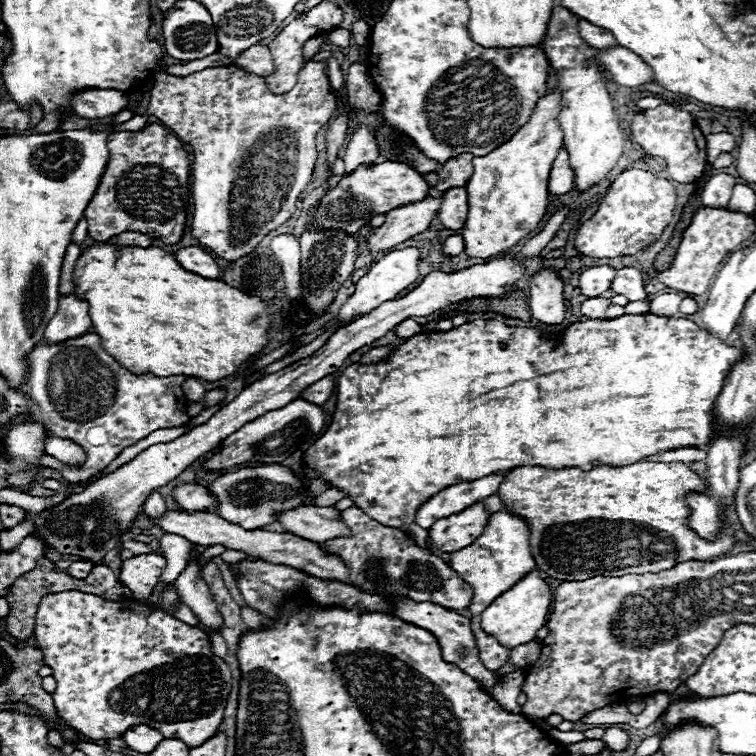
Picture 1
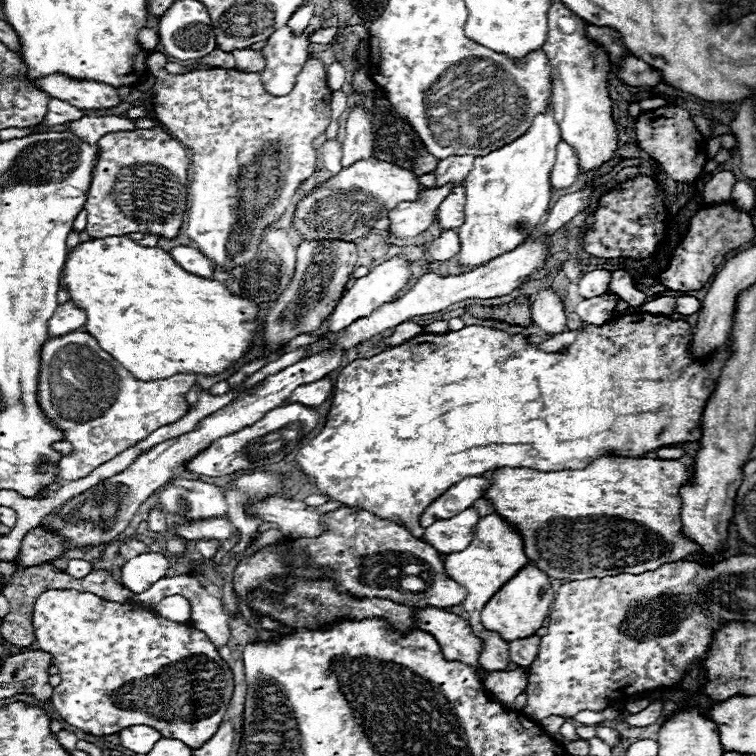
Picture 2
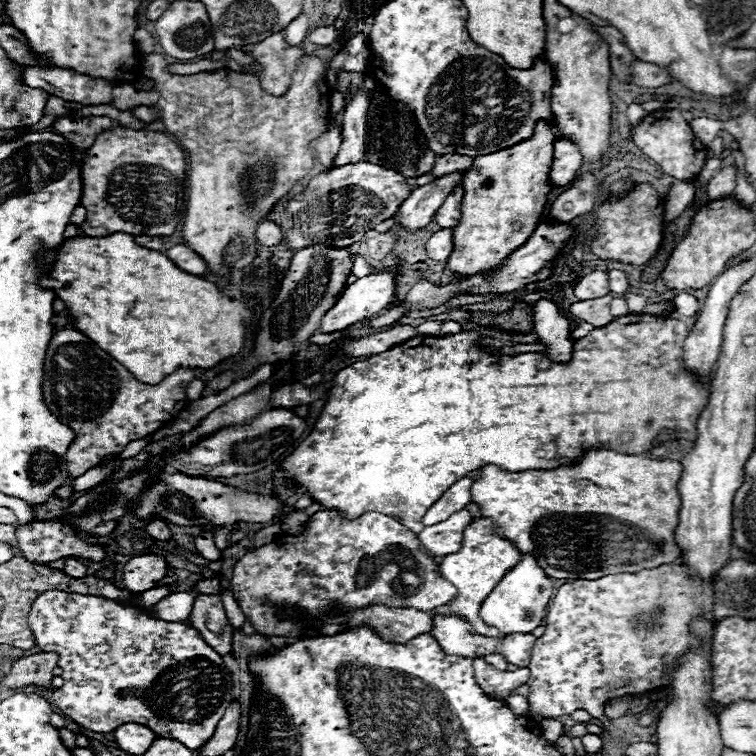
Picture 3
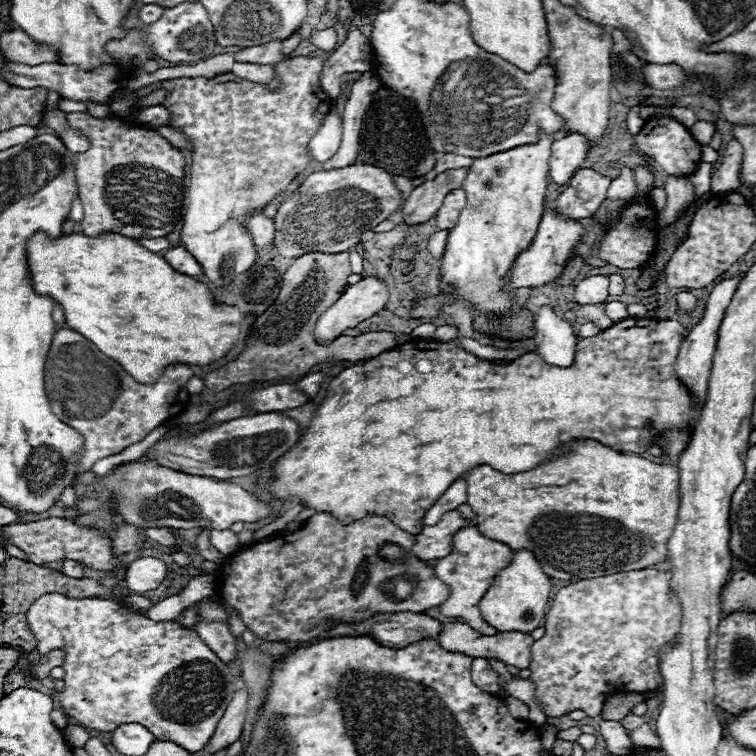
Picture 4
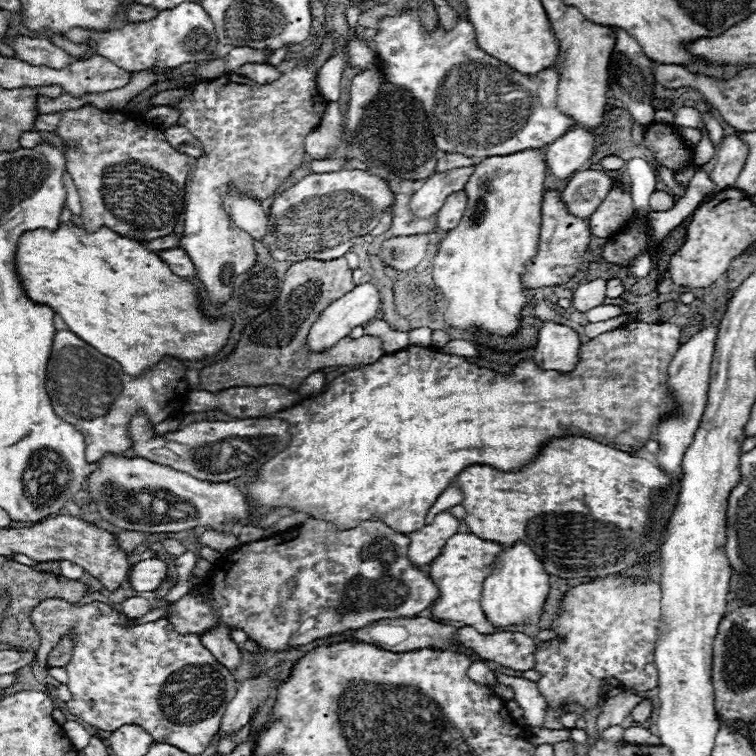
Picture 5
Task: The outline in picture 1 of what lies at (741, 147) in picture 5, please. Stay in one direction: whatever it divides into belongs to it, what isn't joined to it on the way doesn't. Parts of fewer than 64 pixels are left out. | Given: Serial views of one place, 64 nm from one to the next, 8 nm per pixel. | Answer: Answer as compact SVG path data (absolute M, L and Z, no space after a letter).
M726 174L712 176L702 188L702 194L700 194L702 206L704 208L726 208L734 186L736 186L734 176L726 176Z

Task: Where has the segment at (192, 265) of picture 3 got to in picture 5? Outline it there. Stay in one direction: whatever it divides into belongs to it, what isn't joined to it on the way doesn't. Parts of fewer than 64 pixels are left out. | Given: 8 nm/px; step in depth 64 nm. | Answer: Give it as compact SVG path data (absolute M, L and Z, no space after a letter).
M170 248L170 250L162 250L158 252L158 256L170 266L170 270L182 278L190 278L196 274L196 268L190 260L190 256L182 250L182 248Z

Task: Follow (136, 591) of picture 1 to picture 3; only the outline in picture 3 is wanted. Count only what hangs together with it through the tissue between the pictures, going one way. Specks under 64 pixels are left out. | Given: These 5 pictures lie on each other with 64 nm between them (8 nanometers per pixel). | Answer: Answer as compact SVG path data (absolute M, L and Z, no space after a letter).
M142 554L134 556L122 572L126 590L140 594L142 590L150 590L150 586L156 586L168 570L168 562L158 554Z

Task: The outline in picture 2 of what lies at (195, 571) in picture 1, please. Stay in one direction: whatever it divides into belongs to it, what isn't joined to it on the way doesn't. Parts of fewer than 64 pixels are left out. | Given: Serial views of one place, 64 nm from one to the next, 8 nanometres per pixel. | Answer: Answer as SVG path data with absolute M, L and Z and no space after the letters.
M182 574L182 576L174 576L174 578L160 578L150 590L142 592L142 594L136 594L134 596L134 602L142 604L142 606L156 606L164 596L168 594L180 594L184 598L188 598L190 602L190 608L192 608L192 626L202 630L210 642L214 642L216 648L228 644L228 638L230 638L230 630L228 630L228 614L222 610L222 602L220 598L216 596L210 596L210 592L198 582L196 576L190 576L190 574Z

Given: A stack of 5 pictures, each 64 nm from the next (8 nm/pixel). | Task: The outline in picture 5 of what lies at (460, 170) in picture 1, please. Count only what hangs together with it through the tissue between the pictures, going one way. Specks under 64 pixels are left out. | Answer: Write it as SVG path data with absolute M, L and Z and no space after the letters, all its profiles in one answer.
M444 154L436 162L436 172L452 170L452 168L458 168L458 166L472 166L472 164L474 164L474 160L468 158L468 156L462 156L462 154Z

